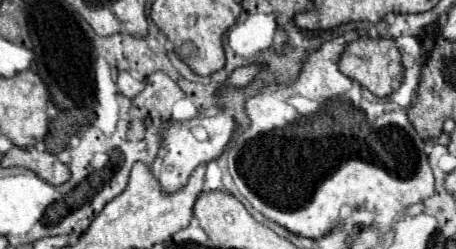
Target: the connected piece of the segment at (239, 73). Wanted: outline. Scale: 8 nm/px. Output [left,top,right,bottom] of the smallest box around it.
[228,65,256,87]

